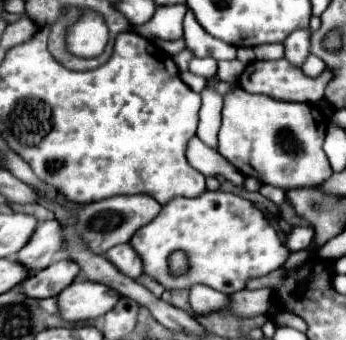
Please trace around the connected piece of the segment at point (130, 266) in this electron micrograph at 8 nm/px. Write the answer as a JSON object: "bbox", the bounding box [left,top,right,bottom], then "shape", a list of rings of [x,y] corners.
{"bbox":[107,244,143,278],"shape":[[[117,244],[113,246],[113,250],[107,250],[107,258],[127,276],[131,278],[139,278],[143,274],[143,262],[141,258],[135,254],[131,244]]]}

